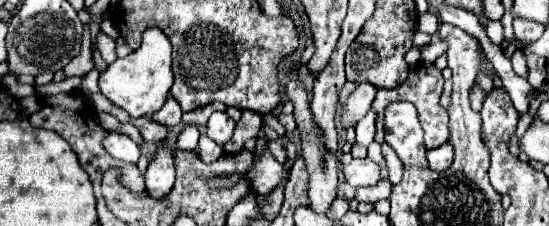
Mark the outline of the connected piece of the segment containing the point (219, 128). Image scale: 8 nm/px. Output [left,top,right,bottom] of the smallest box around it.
[208,112,236,146]

